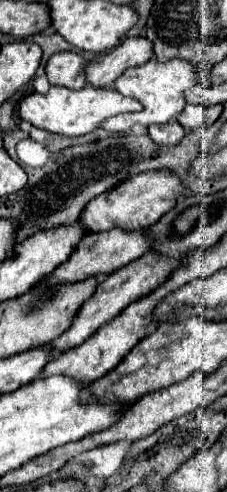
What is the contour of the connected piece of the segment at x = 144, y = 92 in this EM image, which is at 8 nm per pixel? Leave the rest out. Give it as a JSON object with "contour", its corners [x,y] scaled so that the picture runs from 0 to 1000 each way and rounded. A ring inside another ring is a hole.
{"contour":[[[661,120],[652,128],[634,132],[608,132],[608,136],[581,136],[564,144],[546,144],[511,169],[502,169],[502,181],[529,189],[529,193],[555,193],[555,197],[590,197],[626,209],[626,226],[608,230],[537,230],[537,234],[511,234],[493,242],[467,242],[458,250],[441,250],[441,262],[467,262],[485,270],[564,270],[590,254],[714,254],[714,250],[749,250],[819,213],[811,205],[811,185],[837,181],[846,173],[863,173],[863,132],[855,128],[819,128],[811,120],[758,120],[758,124],[731,124],[731,128],[696,128],[687,120]]]}

